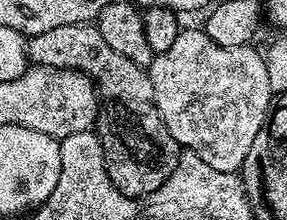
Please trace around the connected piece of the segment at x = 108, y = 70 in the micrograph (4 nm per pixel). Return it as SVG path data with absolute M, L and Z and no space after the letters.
M64 24L62 28L49 28L46 32L38 32L27 39L28 61L33 66L49 66L59 70L80 70L96 83L96 89L104 103L96 115L94 133L100 137L104 149L104 160L108 163L108 175L118 188L128 198L144 198L152 194L174 172L180 162L182 147L176 143L174 136L166 128L162 116L154 100L154 84L150 84L147 69L126 60L106 40L102 40L102 32L94 24Z

